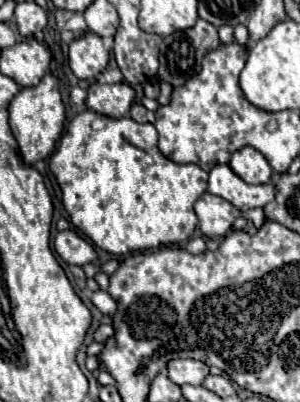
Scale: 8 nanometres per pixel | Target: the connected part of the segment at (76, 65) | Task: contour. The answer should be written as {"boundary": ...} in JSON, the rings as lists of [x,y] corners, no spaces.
{"boundary":[[[89,32],[69,46],[69,66],[79,80],[95,80],[109,62],[109,50],[101,36]]]}

